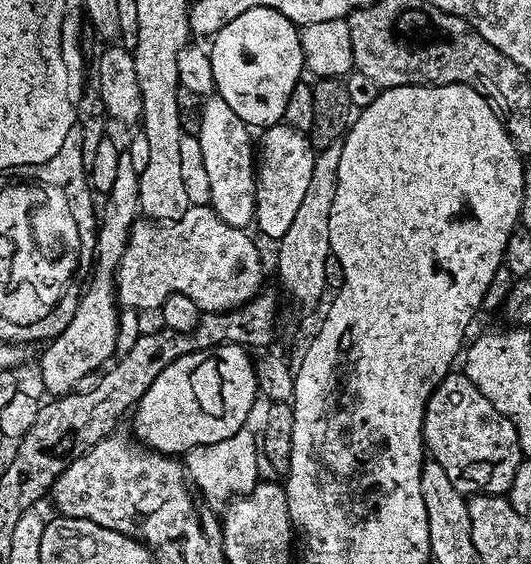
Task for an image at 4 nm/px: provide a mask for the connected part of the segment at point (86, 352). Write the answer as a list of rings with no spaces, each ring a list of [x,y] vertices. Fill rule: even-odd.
[[[126,150],[119,151],[115,185],[106,193],[104,212],[100,214],[95,233],[95,259],[92,273],[82,297],[78,302],[76,314],[65,330],[52,340],[40,358],[40,378],[47,395],[57,398],[75,391],[90,374],[95,375],[105,367],[118,350],[118,325],[120,308],[117,303],[117,273],[131,226],[140,214],[139,169],[133,156]]]

